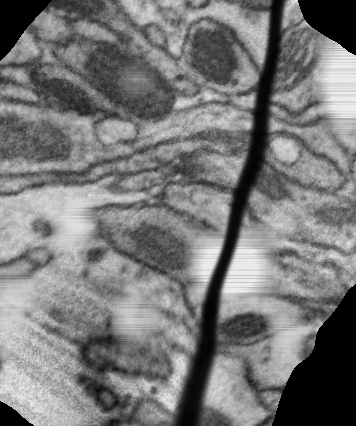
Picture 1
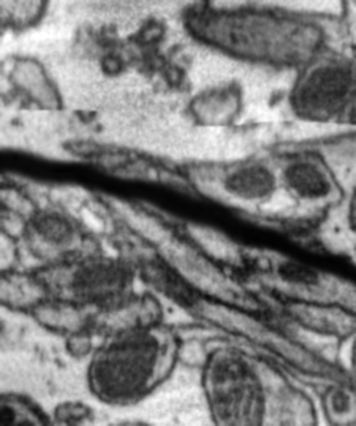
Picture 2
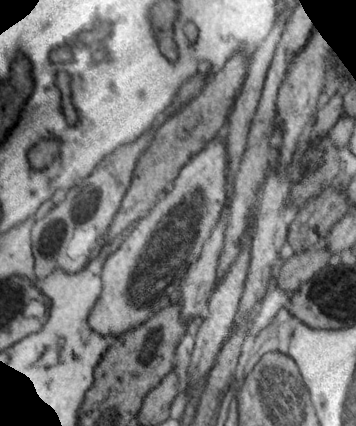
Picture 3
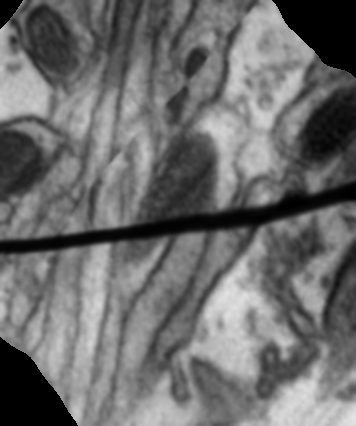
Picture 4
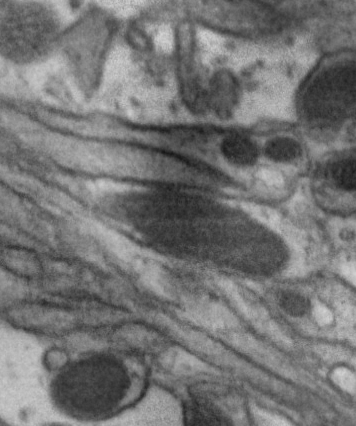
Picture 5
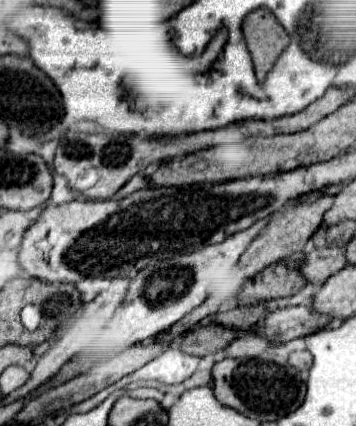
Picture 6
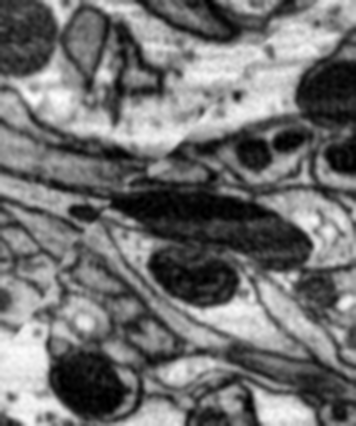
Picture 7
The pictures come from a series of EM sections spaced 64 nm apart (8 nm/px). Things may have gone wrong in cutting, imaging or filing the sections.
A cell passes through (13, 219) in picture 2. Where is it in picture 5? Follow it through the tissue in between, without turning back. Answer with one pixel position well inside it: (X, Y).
(25, 263)

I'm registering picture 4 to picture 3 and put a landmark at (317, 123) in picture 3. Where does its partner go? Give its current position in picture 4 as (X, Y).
(42, 325)

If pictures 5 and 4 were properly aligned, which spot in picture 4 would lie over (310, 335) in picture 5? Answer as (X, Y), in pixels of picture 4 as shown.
(184, 28)

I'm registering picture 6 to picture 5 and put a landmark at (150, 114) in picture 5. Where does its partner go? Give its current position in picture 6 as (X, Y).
(205, 114)

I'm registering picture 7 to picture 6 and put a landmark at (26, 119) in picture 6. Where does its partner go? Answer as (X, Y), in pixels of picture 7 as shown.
(343, 104)

